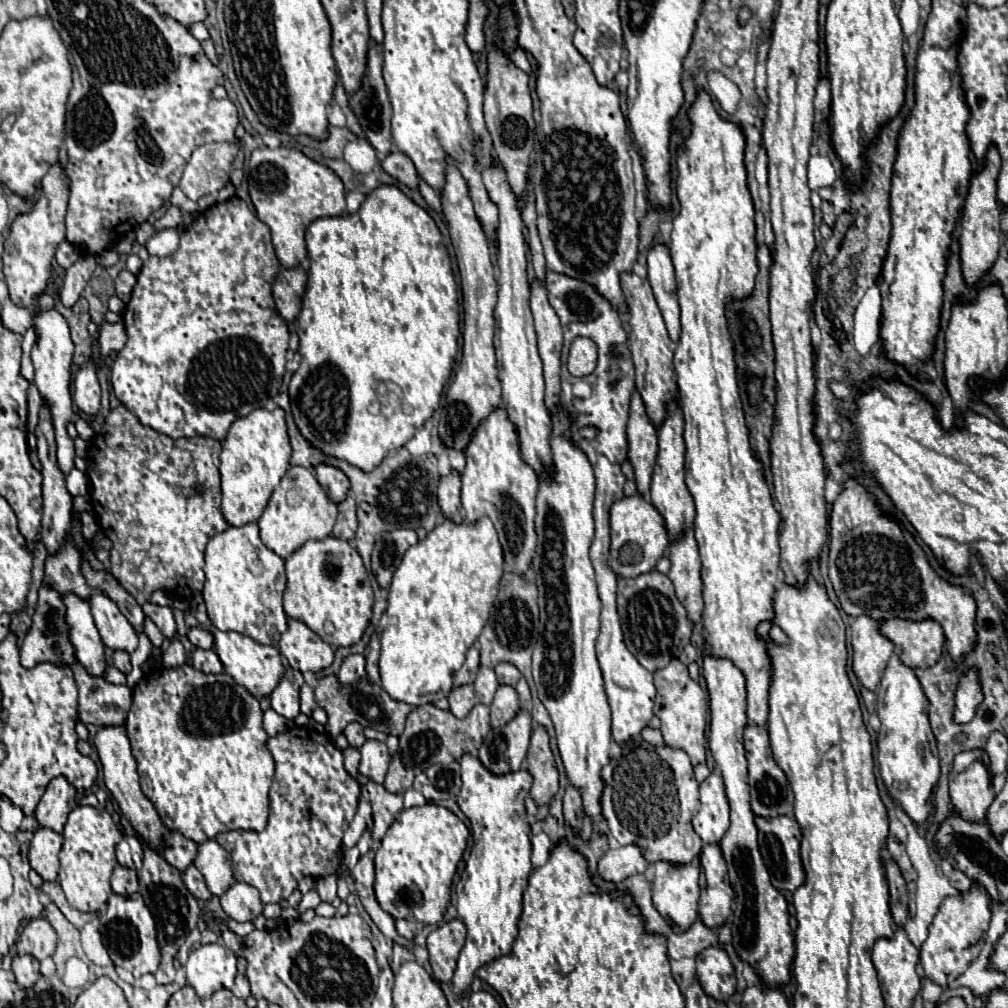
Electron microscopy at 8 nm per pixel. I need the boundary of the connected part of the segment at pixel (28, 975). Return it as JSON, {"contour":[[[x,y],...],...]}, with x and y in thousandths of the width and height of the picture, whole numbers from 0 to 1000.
{"contour":[[[17,947],[13,949],[13,965],[17,969],[19,979],[29,981],[39,971],[39,953],[31,951],[31,947],[23,947],[23,949]]]}

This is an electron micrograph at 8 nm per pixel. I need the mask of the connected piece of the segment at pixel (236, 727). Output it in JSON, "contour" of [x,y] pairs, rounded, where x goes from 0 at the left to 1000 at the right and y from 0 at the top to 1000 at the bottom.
{"contour":[[[189,660],[166,664],[166,662],[154,662],[142,670],[142,674],[132,684],[132,699],[126,707],[124,725],[132,741],[132,751],[136,755],[136,765],[140,771],[140,783],[146,789],[146,793],[154,799],[160,814],[168,824],[178,824],[182,830],[201,836],[207,832],[213,832],[215,826],[221,824],[233,824],[233,822],[249,822],[249,824],[261,824],[265,818],[267,809],[267,781],[271,775],[271,751],[265,743],[265,727],[261,723],[261,705],[257,701],[257,695],[243,684],[237,682],[225,668],[217,670],[203,670],[199,666],[193,666]]]}

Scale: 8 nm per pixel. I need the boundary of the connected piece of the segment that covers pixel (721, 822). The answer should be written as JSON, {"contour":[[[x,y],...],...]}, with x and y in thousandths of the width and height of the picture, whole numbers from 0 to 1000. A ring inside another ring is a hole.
{"contour":[[[705,767],[695,779],[695,801],[688,811],[688,822],[697,836],[713,836],[723,822],[723,797],[719,791],[717,773],[713,767]]]}

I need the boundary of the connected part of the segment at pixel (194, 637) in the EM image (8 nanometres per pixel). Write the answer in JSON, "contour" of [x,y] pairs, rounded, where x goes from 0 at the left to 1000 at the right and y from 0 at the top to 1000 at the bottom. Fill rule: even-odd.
{"contour":[[[191,622],[188,624],[186,628],[186,634],[193,640],[193,642],[199,642],[199,644],[209,644],[211,642],[211,630],[205,626],[205,624],[197,624],[197,622]]]}

